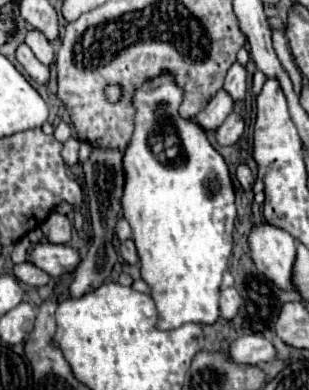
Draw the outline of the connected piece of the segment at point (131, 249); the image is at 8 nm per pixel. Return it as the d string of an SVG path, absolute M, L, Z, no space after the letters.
M128 239L128 241L122 243L120 255L122 255L122 259L124 259L126 263L130 263L130 265L138 263L138 253L136 253L136 247L134 247L134 241L132 241L132 239Z

